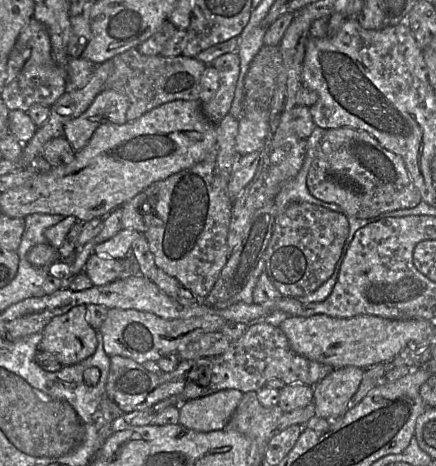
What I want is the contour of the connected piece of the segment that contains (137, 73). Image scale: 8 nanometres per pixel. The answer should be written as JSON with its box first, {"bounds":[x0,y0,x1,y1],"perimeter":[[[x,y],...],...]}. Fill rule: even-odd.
{"bounds":[103,48,207,122],"perimeter":[[[131,48],[112,58],[112,71],[103,89],[124,94],[129,99],[127,122],[132,122],[151,109],[174,100],[199,100],[200,79],[207,65],[195,57],[143,55]]]}

